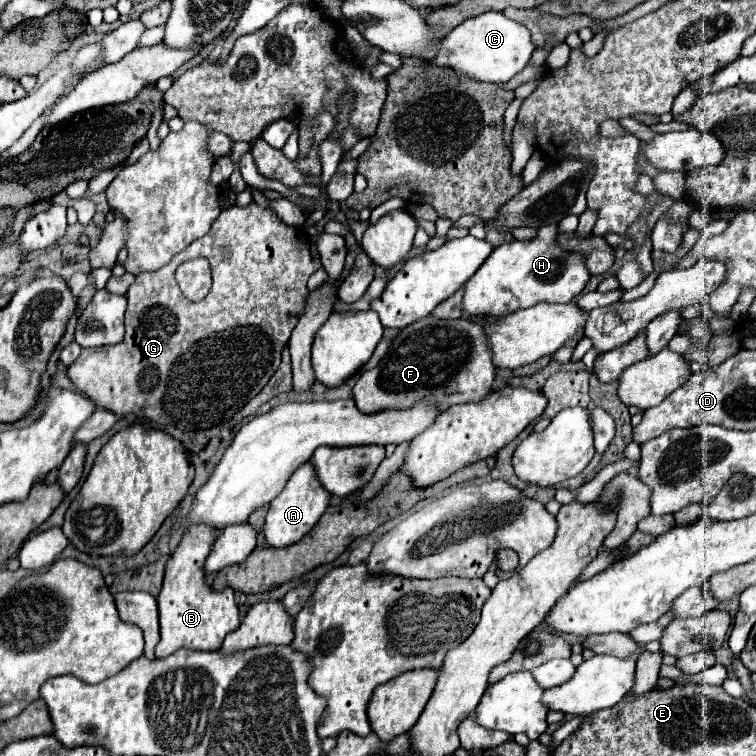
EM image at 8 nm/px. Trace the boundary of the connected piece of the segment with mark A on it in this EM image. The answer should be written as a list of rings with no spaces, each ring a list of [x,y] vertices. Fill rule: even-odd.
[[[307,462],[305,466],[297,468],[295,474],[289,478],[287,486],[283,488],[283,492],[279,496],[275,496],[273,502],[269,504],[269,512],[267,512],[265,526],[263,526],[267,544],[275,546],[275,548],[283,548],[283,546],[289,546],[289,544],[295,544],[297,540],[301,540],[323,516],[323,512],[329,506],[329,500],[331,500],[331,494],[325,492],[325,488],[321,488],[321,482],[317,480],[317,472],[315,472],[313,464]]]

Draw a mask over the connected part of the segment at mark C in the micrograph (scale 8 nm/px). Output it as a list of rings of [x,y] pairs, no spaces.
[[[483,12],[453,28],[445,36],[445,44],[441,44],[441,56],[427,66],[449,68],[461,78],[503,84],[527,66],[533,50],[535,44],[523,24],[507,18],[503,12]]]

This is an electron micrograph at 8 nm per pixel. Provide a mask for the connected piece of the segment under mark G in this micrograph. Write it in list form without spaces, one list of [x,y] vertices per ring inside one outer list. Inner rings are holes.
[[[251,202],[249,206],[231,206],[227,210],[223,210],[219,214],[219,218],[213,222],[209,234],[205,234],[201,240],[195,240],[187,250],[179,252],[169,266],[163,266],[161,270],[155,270],[155,272],[143,272],[135,278],[133,286],[129,288],[127,292],[127,298],[129,298],[129,308],[125,312],[125,338],[123,342],[115,344],[115,346],[107,346],[107,348],[87,348],[81,352],[81,356],[77,358],[75,364],[71,364],[67,368],[67,374],[69,378],[73,380],[73,384],[77,386],[79,392],[85,392],[97,406],[109,410],[109,412],[115,412],[115,414],[135,414],[135,416],[141,416],[141,418],[149,418],[157,424],[169,424],[169,422],[175,422],[181,430],[203,430],[203,428],[213,428],[225,420],[229,420],[235,412],[239,412],[243,406],[245,406],[245,392],[247,392],[247,402],[257,396],[261,392],[261,388],[269,382],[269,378],[277,372],[279,364],[281,364],[281,350],[287,346],[289,342],[289,336],[301,316],[301,312],[305,310],[305,304],[307,304],[307,296],[309,296],[309,290],[307,290],[307,280],[313,272],[317,272],[321,268],[321,260],[319,258],[311,258],[311,252],[309,252],[309,238],[305,232],[299,232],[299,228],[295,226],[287,226],[277,214],[275,210],[271,208],[263,208],[263,206],[257,206],[255,202]],[[211,232],[219,232],[219,244],[215,240],[215,236]],[[197,256],[203,256],[211,262],[211,272],[213,272],[213,288],[211,292],[207,294],[207,298],[203,298],[201,302],[191,302],[183,296],[183,292],[179,292],[179,286],[177,286],[177,280],[175,280],[175,270],[181,262],[185,260],[191,260],[191,258],[197,258]]]

